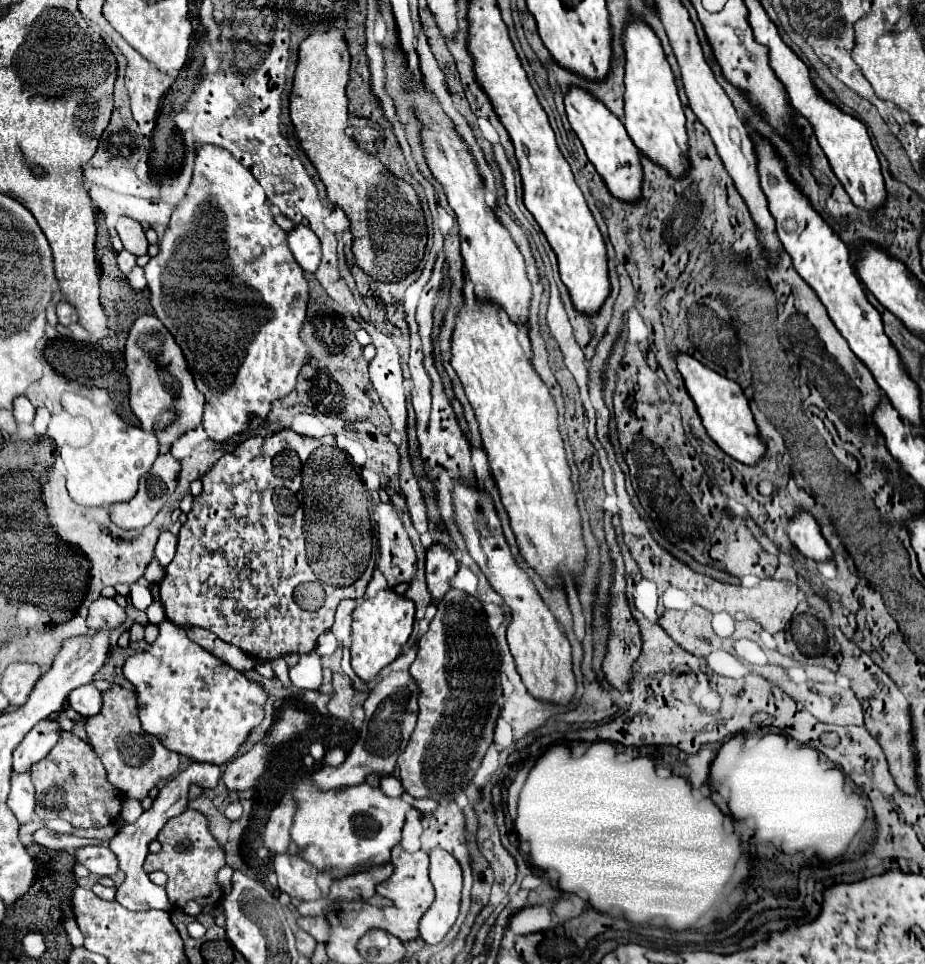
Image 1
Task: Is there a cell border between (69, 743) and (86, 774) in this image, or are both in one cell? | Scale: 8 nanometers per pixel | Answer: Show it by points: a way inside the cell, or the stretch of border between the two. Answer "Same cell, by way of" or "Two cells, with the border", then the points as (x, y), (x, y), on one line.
Same cell, by way of (81, 761), (85, 773)

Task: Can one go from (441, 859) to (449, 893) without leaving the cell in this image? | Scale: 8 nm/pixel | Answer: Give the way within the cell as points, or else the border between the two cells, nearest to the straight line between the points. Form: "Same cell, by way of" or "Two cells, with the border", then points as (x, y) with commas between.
Same cell, by way of (446, 876)

